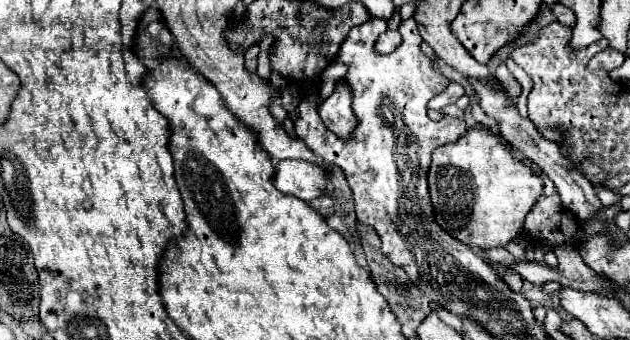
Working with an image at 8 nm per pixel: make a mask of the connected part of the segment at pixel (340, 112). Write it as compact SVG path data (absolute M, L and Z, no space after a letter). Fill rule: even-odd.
M345 79L335 81L335 91L323 103L319 103L319 117L329 131L347 139L355 129L355 113L351 109L351 91Z

